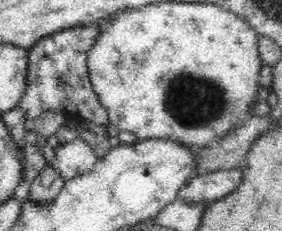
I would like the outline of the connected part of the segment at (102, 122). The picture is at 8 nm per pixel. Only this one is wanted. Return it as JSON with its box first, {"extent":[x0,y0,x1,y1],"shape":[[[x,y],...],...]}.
{"extent":[19,24,110,127],"shape":[[[100,24],[73,26],[42,38],[28,49],[26,88],[19,102],[20,110],[25,114],[26,119],[35,119],[44,111],[58,109],[64,111],[69,117],[80,118],[88,123],[94,122],[98,126],[106,127],[110,124],[108,111],[100,104],[100,99],[92,88],[87,67],[87,52],[94,46],[98,34],[100,34]]]}

